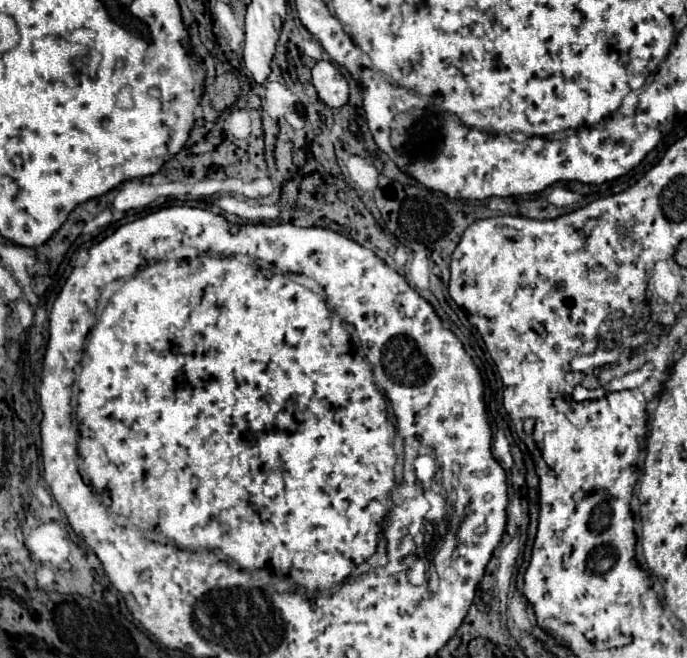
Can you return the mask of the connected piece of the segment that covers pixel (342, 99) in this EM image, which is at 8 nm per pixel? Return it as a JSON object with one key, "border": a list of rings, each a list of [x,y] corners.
{"border":[[[318,61],[312,67],[312,83],[328,107],[342,107],[348,101],[348,81],[330,61]]]}

